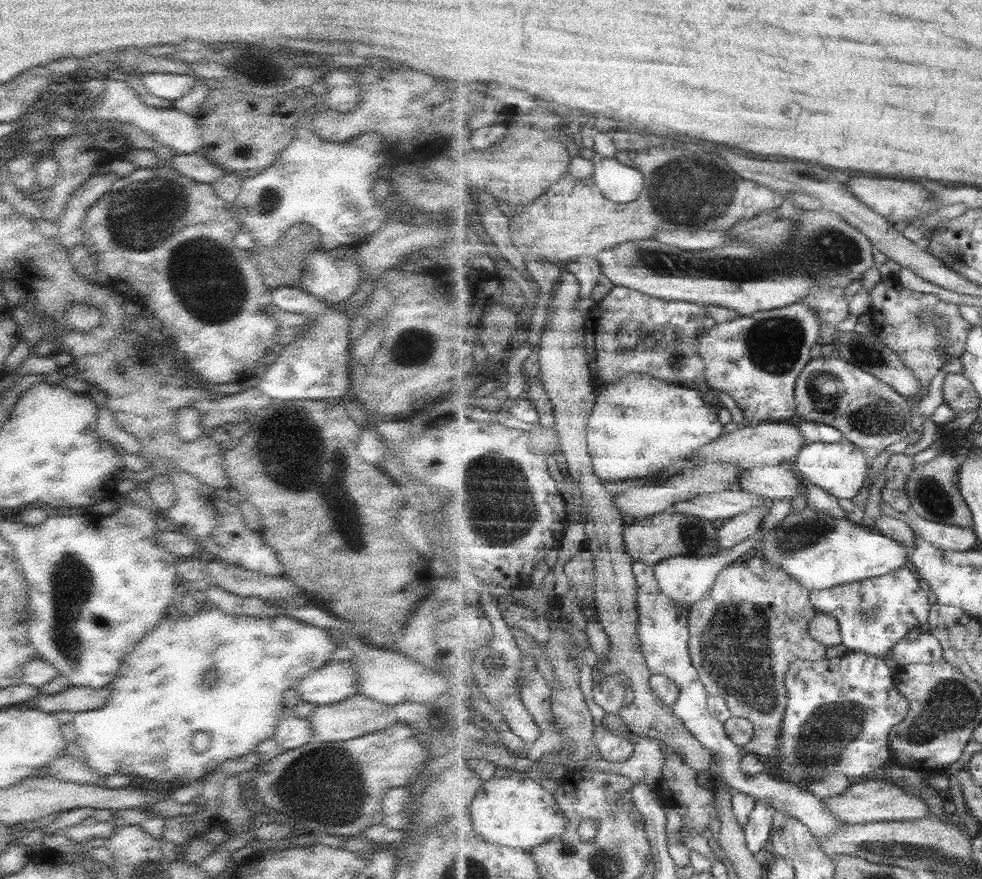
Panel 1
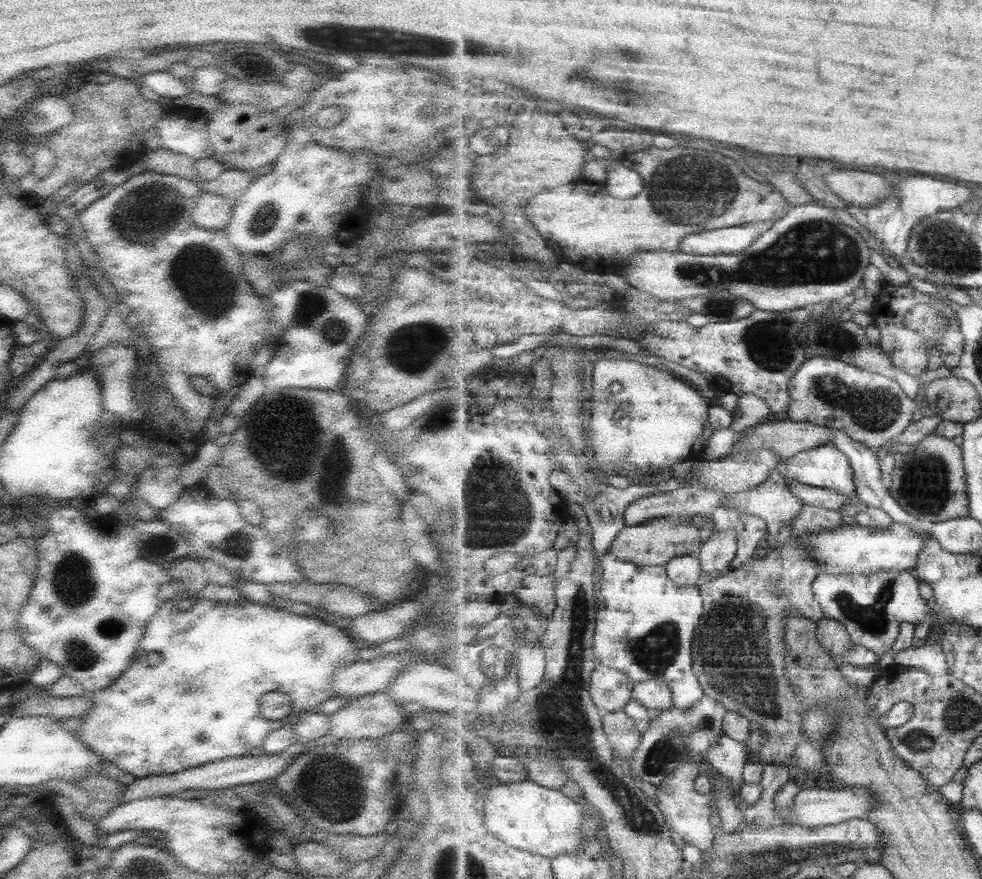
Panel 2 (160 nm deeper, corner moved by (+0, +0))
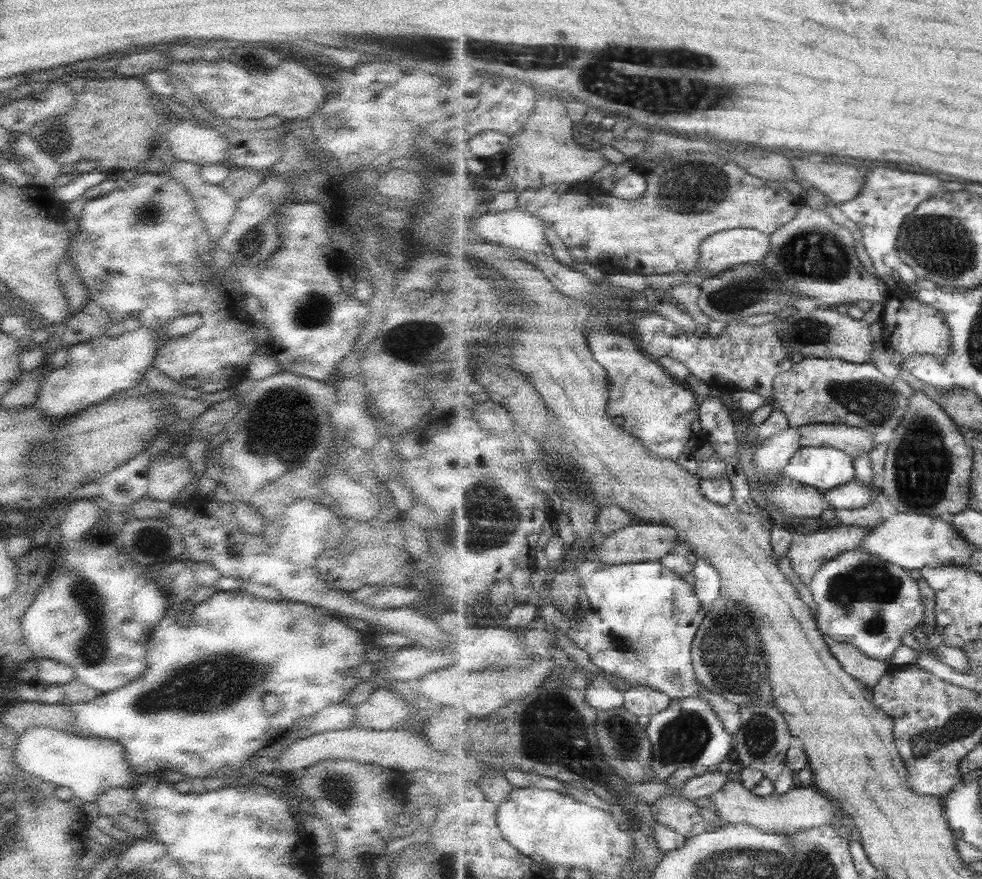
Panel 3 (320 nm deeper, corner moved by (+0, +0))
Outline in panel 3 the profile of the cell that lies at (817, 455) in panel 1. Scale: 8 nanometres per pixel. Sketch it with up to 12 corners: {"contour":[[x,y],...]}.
{"contour":[[801,447],[783,475],[827,492],[856,480],[852,455]]}

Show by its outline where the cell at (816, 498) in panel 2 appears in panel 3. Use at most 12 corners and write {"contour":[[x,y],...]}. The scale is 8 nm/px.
{"contour":[[860,480],[824,493],[832,509],[863,508],[879,491]]}

